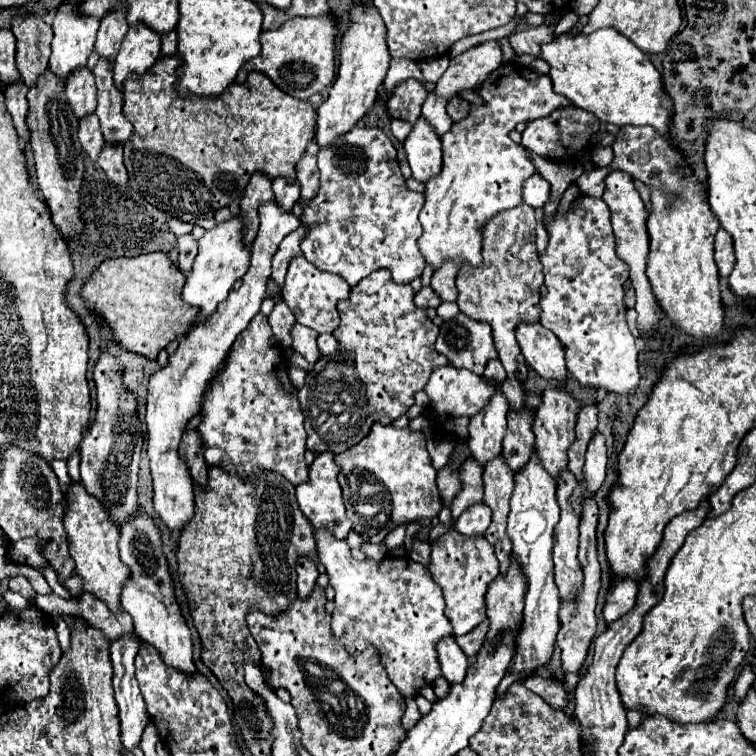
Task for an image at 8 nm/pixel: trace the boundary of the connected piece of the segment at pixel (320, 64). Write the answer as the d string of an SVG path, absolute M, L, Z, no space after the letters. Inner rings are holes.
M332 14L292 18L276 30L262 32L262 52L244 62L236 80L244 82L248 72L256 70L266 74L286 94L298 100L308 100L312 94L328 88L336 76L336 34L338 26Z

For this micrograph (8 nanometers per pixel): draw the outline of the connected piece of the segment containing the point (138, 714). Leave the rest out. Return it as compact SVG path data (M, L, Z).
M132 632L130 636L118 638L110 646L110 658L112 658L112 666L114 666L114 690L116 690L116 702L120 708L120 722L122 722L122 744L126 750L132 750L136 744L140 744L140 736L142 736L146 724L150 722L144 698L140 694L138 682L134 676L134 656L138 650L140 650L140 642L138 642L136 632Z

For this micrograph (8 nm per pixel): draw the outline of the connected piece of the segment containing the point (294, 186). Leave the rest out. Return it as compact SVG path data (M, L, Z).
M276 178L274 180L274 196L276 196L276 202L284 210L292 210L292 206L300 198L300 184L298 182L286 182L284 178Z

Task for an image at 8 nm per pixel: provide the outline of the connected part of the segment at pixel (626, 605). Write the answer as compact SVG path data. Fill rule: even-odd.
M620 580L614 584L610 596L606 598L604 604L604 620L606 622L614 622L620 616L624 616L628 610L632 610L632 606L636 604L636 590L638 590L638 582L636 580Z

